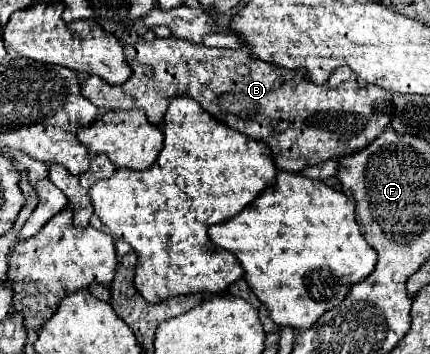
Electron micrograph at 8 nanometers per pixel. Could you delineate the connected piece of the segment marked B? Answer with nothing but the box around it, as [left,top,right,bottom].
[81,37,395,173]

